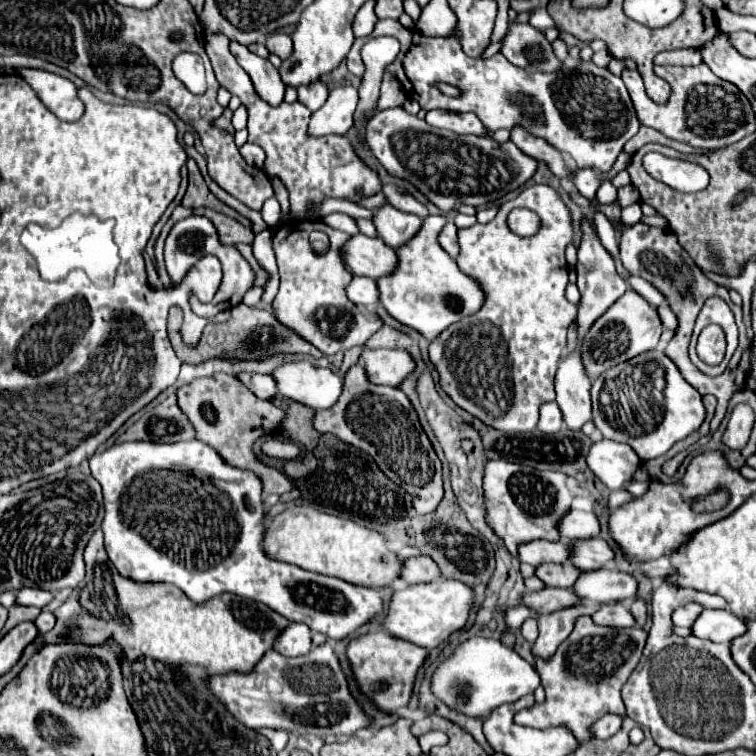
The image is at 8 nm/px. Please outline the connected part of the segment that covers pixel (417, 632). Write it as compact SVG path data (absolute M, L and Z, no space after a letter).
M440 578L428 584L408 586L392 594L388 614L382 622L382 630L386 630L394 638L408 640L412 644L430 650L442 644L454 630L460 630L466 624L470 606L472 606L472 588L458 580Z

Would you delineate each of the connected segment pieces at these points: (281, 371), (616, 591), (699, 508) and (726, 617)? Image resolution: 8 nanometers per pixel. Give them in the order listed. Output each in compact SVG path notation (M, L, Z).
M286 362L272 370L278 394L296 400L308 408L324 410L336 404L342 392L342 378L330 368L318 368L310 362Z
M600 568L594 572L580 572L570 590L588 604L626 602L636 596L636 580L616 568Z
M718 489L708 496L698 498L692 508L697 513L714 512L722 509L729 500L729 494L726 489Z
M702 610L690 630L692 636L710 642L730 642L734 636L744 632L744 622L726 610Z

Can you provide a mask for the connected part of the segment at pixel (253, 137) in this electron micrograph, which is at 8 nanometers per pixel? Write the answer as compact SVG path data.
M206 34L204 50L212 62L220 86L236 94L248 108L248 142L258 144L266 152L262 170L270 178L276 176L282 180L290 194L290 210L296 218L314 218L306 210L308 202L320 202L330 196L354 202L358 198L380 192L380 180L376 172L370 170L364 162L360 162L360 158L354 154L350 142L344 136L310 138L306 134L310 110L304 104L282 102L280 108L272 108L270 104L264 104L260 96L256 96L244 68L240 68L236 58L230 54L228 38L224 34Z

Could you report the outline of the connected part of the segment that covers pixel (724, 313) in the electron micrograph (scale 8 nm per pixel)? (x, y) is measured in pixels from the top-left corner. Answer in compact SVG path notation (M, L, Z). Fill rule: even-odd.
M709 298L700 311L695 323L693 334L690 341L690 360L694 362L696 368L700 368L708 376L718 376L726 370L731 357L738 346L738 329L734 315L727 303L719 298ZM710 324L720 325L726 335L727 348L725 357L718 366L708 366L704 364L696 353L696 344L701 331Z

